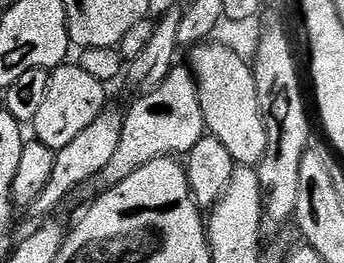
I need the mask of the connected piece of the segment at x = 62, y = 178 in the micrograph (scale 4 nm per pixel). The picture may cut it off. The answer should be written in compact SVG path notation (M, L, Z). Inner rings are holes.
M113 106L106 107L105 111L99 114L99 118L91 122L91 126L85 127L73 141L67 142L67 146L56 149L55 170L51 170L51 178L48 179L47 186L43 186L43 192L39 194L39 198L35 198L31 209L32 215L47 215L67 199L76 188L83 187L88 180L96 181L100 177L103 166L111 162L115 150L119 147L124 121L124 111L116 112Z

